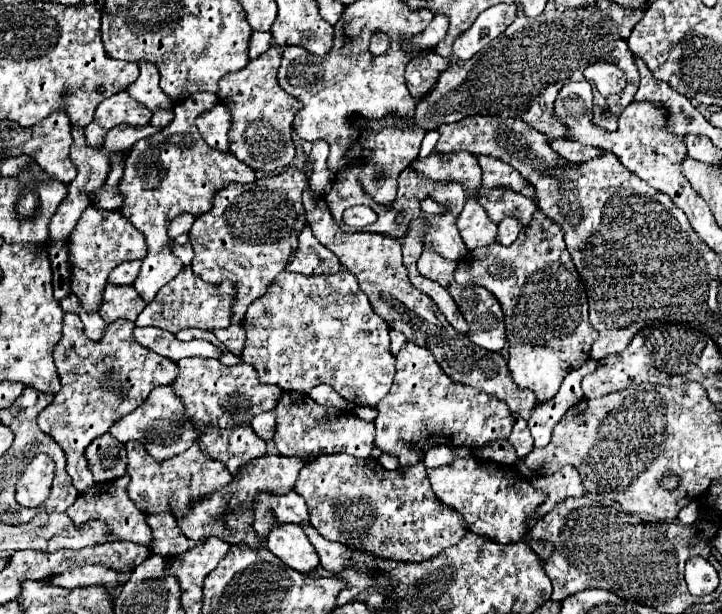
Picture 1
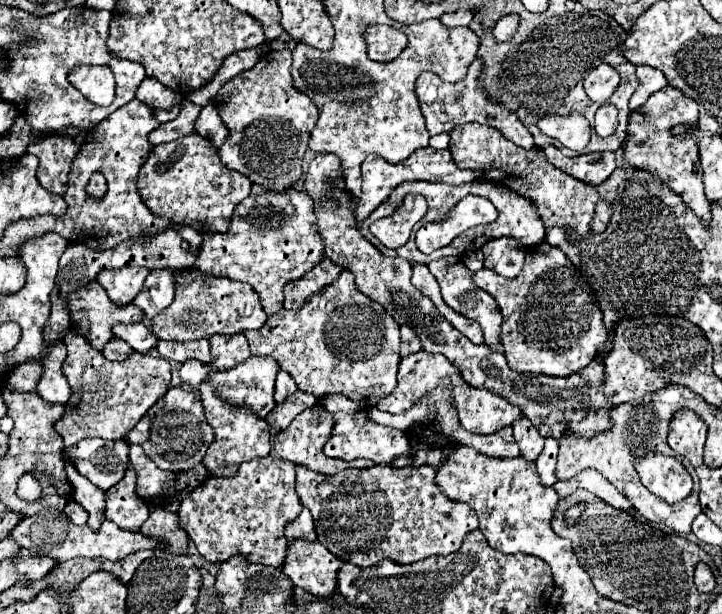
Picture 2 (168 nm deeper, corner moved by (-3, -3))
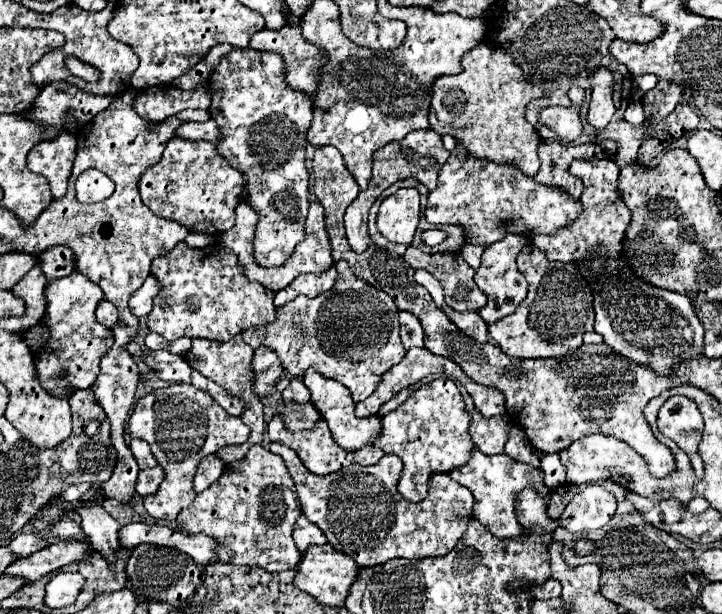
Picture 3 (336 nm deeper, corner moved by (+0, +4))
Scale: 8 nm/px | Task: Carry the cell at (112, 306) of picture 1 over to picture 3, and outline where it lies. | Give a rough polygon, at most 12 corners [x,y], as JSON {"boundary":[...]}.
{"boundary":[[81,272],[45,288],[51,330],[33,352],[55,398],[93,386],[113,332],[101,288]]}

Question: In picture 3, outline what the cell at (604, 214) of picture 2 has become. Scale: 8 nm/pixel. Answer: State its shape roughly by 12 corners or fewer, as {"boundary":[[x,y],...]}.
{"boundary":[[611,158],[575,159],[581,214],[533,236],[575,264],[595,332],[669,372],[699,356],[693,304],[623,258],[631,210]]}

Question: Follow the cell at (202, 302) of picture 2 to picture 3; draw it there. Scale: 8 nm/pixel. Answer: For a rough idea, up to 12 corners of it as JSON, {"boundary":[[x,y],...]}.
{"boundary":[[219,244],[153,260],[147,326],[227,342],[275,322],[273,292]]}

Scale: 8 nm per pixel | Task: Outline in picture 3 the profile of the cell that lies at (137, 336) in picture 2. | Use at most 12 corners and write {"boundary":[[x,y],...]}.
{"boundary":[[101,300],[95,312],[97,320],[113,328],[117,308],[109,300]]}

